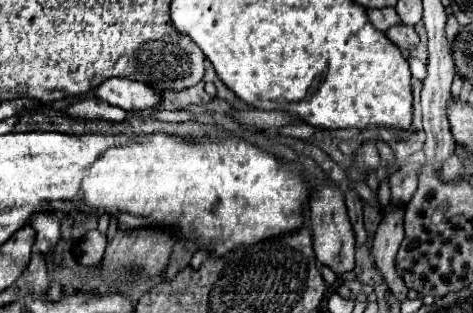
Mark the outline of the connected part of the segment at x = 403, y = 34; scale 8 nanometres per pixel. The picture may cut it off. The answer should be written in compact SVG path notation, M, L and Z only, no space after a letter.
M400 26L400 28L392 28L386 34L400 50L414 50L418 46L418 32L410 26Z

